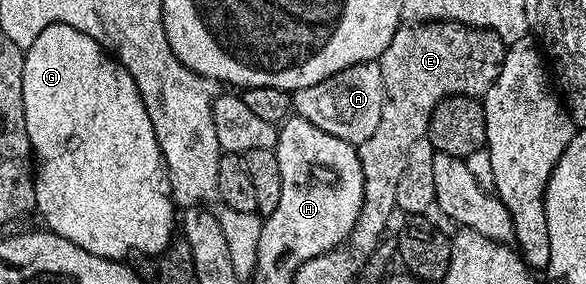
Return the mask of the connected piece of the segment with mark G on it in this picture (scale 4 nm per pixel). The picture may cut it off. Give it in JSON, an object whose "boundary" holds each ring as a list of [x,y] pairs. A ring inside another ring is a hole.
{"boundary":[[[51,24],[34,38],[34,42],[24,54],[24,73],[22,74],[22,98],[26,114],[26,134],[32,143],[34,157],[34,179],[36,181],[37,213],[44,215],[47,231],[58,234],[78,246],[82,250],[90,250],[90,254],[98,254],[102,258],[123,261],[127,252],[141,252],[144,258],[159,256],[173,243],[172,231],[178,228],[178,205],[172,198],[172,187],[168,181],[168,168],[164,164],[164,155],[158,146],[158,138],[154,134],[154,122],[150,122],[150,114],[146,114],[146,106],[140,101],[138,86],[130,78],[121,64],[100,47],[94,38],[74,30],[65,24]]]}

